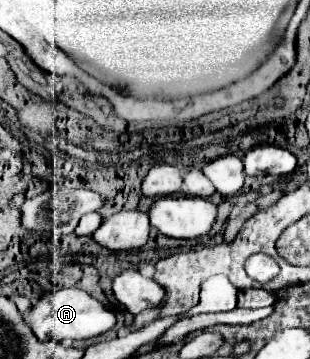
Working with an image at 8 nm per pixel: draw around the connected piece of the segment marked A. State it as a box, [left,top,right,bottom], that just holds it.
[25,289,115,341]

